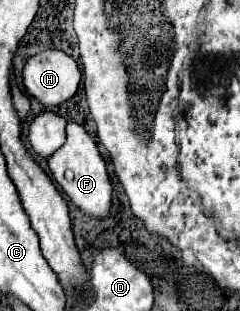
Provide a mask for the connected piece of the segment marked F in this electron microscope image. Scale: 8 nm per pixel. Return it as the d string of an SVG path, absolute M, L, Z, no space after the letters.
M67 123L67 141L65 145L55 151L55 155L49 159L49 169L53 181L63 189L63 193L71 199L71 203L81 209L81 213L93 217L95 221L103 221L111 213L111 197L113 197L113 185L107 173L107 165L97 151L97 145L93 137L85 131L85 127L77 123Z

